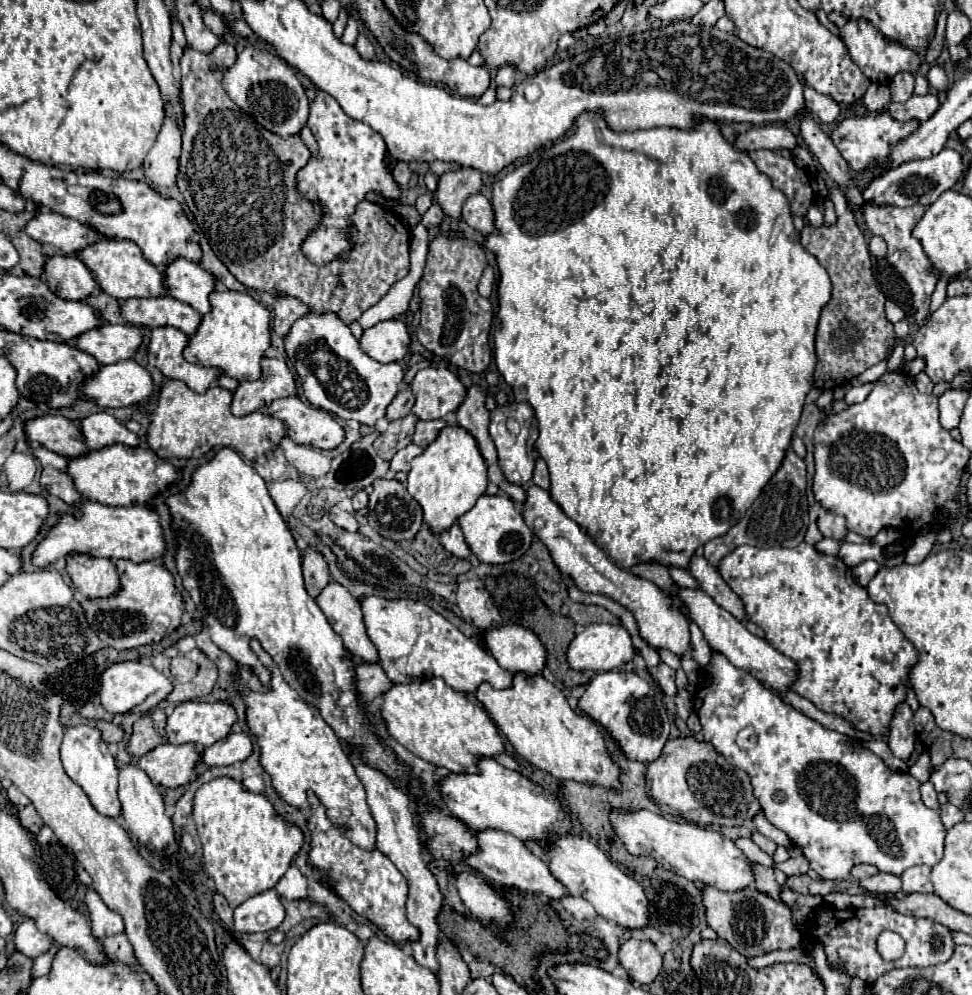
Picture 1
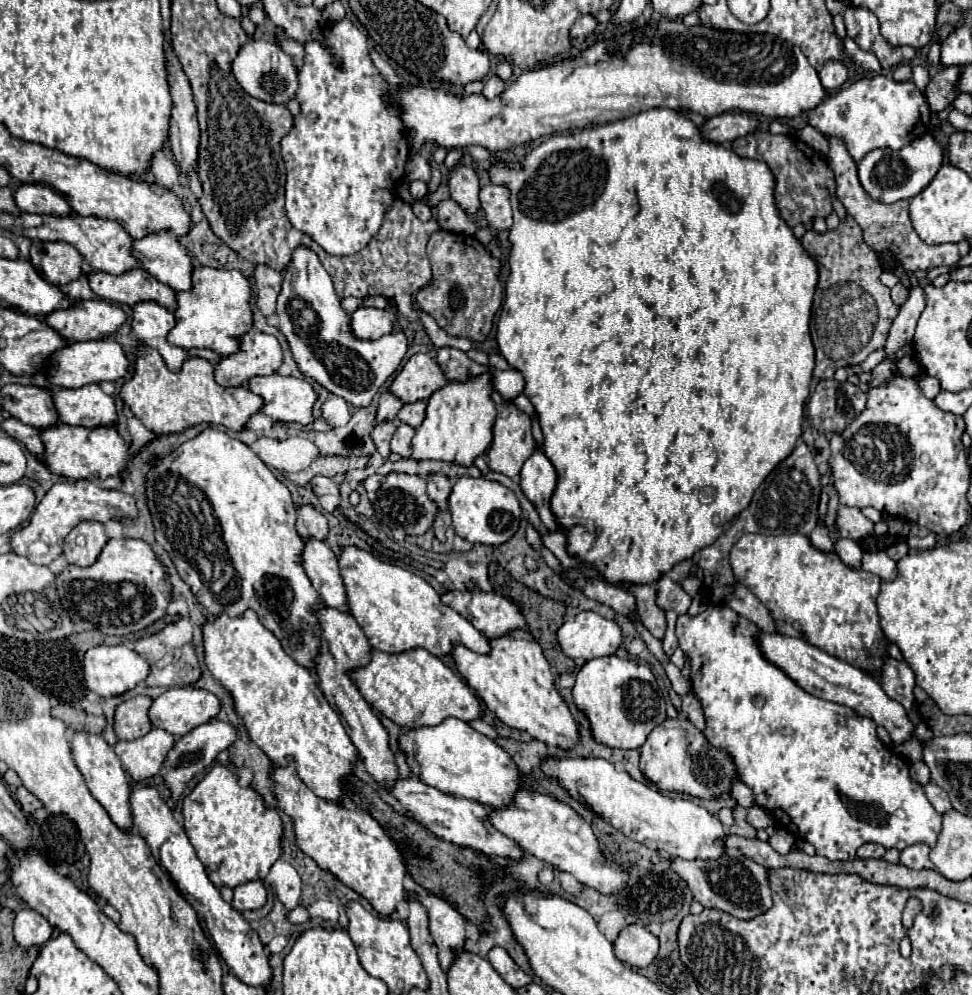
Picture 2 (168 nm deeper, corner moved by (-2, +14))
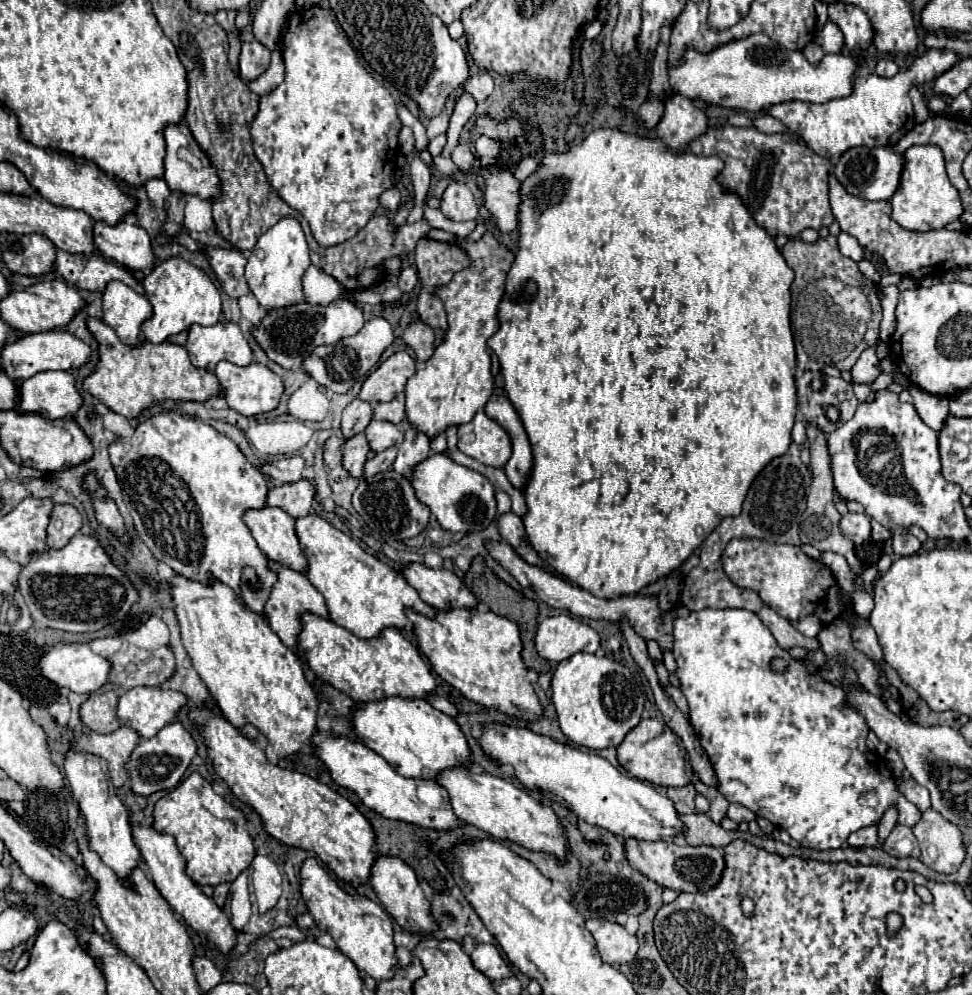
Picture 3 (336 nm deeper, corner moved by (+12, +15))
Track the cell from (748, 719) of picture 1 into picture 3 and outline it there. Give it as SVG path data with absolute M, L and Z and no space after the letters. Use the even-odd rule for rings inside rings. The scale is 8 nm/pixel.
M703 609L703 611L695 611L689 617L681 617L675 621L675 645L673 645L673 655L677 661L677 677L681 681L681 691L687 697L689 709L691 709L691 725L695 729L695 733L699 733L699 741L701 747L705 749L715 775L717 775L717 789L725 795L725 799L729 803L741 803L747 809L751 809L755 815L769 819L775 827L785 829L795 841L799 841L803 847L811 847L811 849L839 849L847 843L847 837L865 827L865 825L873 825L879 823L881 813L885 813L885 809L889 809L889 805L897 805L899 811L899 823L913 827L919 819L921 819L921 811L911 803L905 801L905 797L901 797L893 775L889 773L885 759L871 753L865 745L869 727L865 723L865 717L849 705L845 691L839 685L827 683L819 671L809 671L801 661L793 659L789 655L789 651L781 649L775 641L775 637L771 635L771 631L761 623L761 619L757 617L757 613L747 611L747 609ZM773 657L783 657L789 663L789 669L785 673L775 673L769 669L769 663Z

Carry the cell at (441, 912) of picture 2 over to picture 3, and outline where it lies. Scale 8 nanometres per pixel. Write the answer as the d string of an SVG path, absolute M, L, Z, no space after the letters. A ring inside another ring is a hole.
M377 855L373 861L373 867L371 867L369 885L377 893L385 911L401 925L401 929L413 931L413 933L431 933L433 929L437 929L437 923L433 921L431 911L429 911L429 901L425 899L425 895L417 883L415 871L409 865L405 865L399 857Z

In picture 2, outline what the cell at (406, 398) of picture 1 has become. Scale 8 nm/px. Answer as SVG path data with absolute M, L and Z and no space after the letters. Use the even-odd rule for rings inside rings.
M385 390L379 398L379 410L377 410L377 420L375 422L383 422L383 420L395 420L399 410L403 408L403 402L389 390Z

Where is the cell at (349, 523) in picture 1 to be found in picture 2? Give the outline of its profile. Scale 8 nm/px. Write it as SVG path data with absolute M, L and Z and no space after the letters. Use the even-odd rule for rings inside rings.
M315 476L313 482L311 482L313 490L317 496L323 496L323 494L335 494L335 496L341 496L339 494L339 488L337 484L331 480L331 478L325 478L325 476Z

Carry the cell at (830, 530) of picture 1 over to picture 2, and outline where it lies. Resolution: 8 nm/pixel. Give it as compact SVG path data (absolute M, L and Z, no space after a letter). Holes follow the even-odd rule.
M839 506L837 510L837 522L835 522L839 536L841 538L851 538L851 540L861 540L869 534L873 534L873 522L867 520L859 508L849 508L849 506Z

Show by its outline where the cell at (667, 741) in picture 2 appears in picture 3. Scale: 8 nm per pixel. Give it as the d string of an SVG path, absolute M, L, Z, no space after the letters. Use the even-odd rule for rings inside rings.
M643 719L637 727L633 727L623 743L617 747L617 761L619 765L633 777L641 781L649 781L653 785L663 785L663 787L683 787L691 783L691 771L687 757L681 749L679 739L675 733L659 719Z

